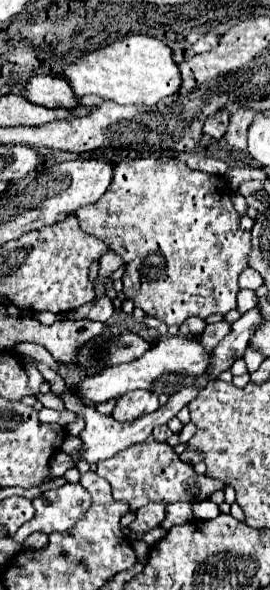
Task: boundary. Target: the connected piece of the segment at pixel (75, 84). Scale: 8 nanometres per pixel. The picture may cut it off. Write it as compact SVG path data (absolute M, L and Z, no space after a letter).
M123 37L119 41L81 55L77 61L69 63L63 69L63 77L69 81L77 97L97 95L101 99L111 99L119 105L155 105L159 99L175 93L181 85L179 67L173 63L171 55L171 49L155 37Z

